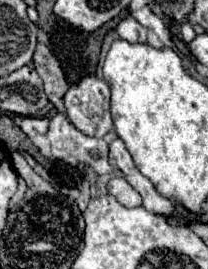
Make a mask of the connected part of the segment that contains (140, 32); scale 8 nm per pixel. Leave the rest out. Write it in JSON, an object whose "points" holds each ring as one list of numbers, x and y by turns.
{"points":[[131,16,123,18,119,24,117,24,117,34,119,38,127,40,127,42,147,42,147,30]]}

